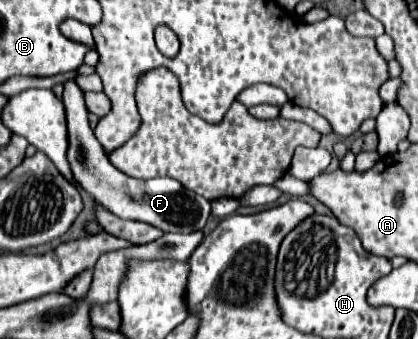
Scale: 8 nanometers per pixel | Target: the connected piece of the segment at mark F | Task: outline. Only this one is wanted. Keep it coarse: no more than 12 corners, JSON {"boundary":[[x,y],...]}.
{"boundary":[[84,92],[62,96],[78,184],[124,220],[204,230],[210,202],[178,180],[136,180],[96,140]]}

